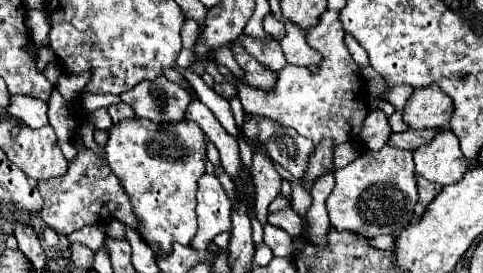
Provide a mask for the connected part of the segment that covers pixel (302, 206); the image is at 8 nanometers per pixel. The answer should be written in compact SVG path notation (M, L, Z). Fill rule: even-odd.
M291 183L292 209L301 217L305 218L312 204L312 197L301 185Z

